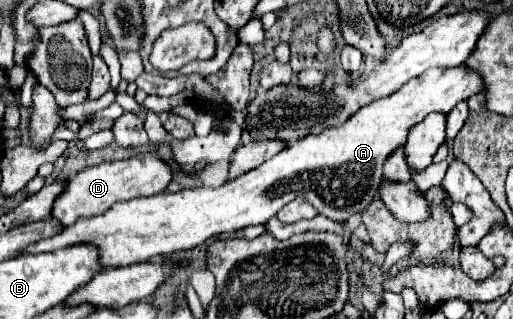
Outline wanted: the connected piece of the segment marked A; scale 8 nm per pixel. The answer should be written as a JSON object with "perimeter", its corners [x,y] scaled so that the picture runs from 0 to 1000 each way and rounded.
{"perimeter":[[[904,204],[881,210],[881,216],[834,216],[819,241],[795,254],[788,273],[780,273],[772,292],[737,310],[713,335],[706,335],[686,373],[678,373],[663,398],[647,398],[628,411],[624,423],[600,423],[585,442],[569,442],[558,455],[542,486],[511,511],[507,524],[468,549],[456,567],[437,574],[425,592],[409,586],[378,586],[378,592],[359,592],[351,605],[308,605],[296,618],[269,618],[253,630],[238,630],[218,643],[199,674],[187,680],[156,680],[136,712],[125,712],[117,737],[97,743],[94,755],[74,755],[70,768],[55,768],[47,793],[97,793],[109,781],[140,774],[152,762],[172,762],[191,774],[195,793],[195,831],[207,837],[246,837],[257,824],[281,824],[308,812],[312,799],[331,799],[339,787],[363,787],[382,768],[394,768],[402,749],[413,737],[437,730],[437,724],[468,724],[483,705],[511,705],[526,680],[534,680],[558,636],[565,636],[573,618],[593,618],[608,592],[608,643],[616,661],[655,699],[674,699],[682,674],[706,668],[733,618],[737,592],[745,580],[745,524],[749,505],[791,448],[795,404],[819,379],[830,373],[838,354],[862,354],[873,361],[889,323],[908,317],[912,304],[928,298],[936,285],[936,235],[908,216]]]}

